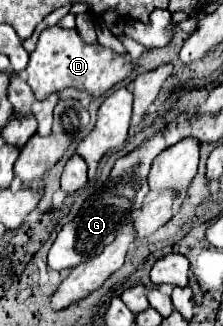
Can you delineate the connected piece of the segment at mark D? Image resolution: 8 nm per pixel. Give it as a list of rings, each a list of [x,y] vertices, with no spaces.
[[[59,25],[47,27],[37,43],[37,49],[29,57],[29,65],[25,69],[27,73],[27,83],[37,95],[37,99],[45,99],[53,91],[63,91],[67,87],[77,87],[89,91],[93,97],[103,95],[109,91],[113,85],[121,83],[123,79],[129,77],[133,71],[133,65],[129,59],[117,55],[115,51],[95,43],[95,45],[85,45],[79,37],[77,31],[61,29]]]

